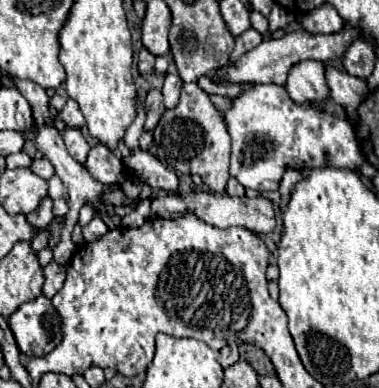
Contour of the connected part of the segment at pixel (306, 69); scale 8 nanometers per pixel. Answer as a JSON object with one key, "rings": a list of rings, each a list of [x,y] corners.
{"rings":[[[300,61],[300,65],[292,65],[286,91],[296,103],[324,101],[328,97],[324,65],[320,61]]]}

